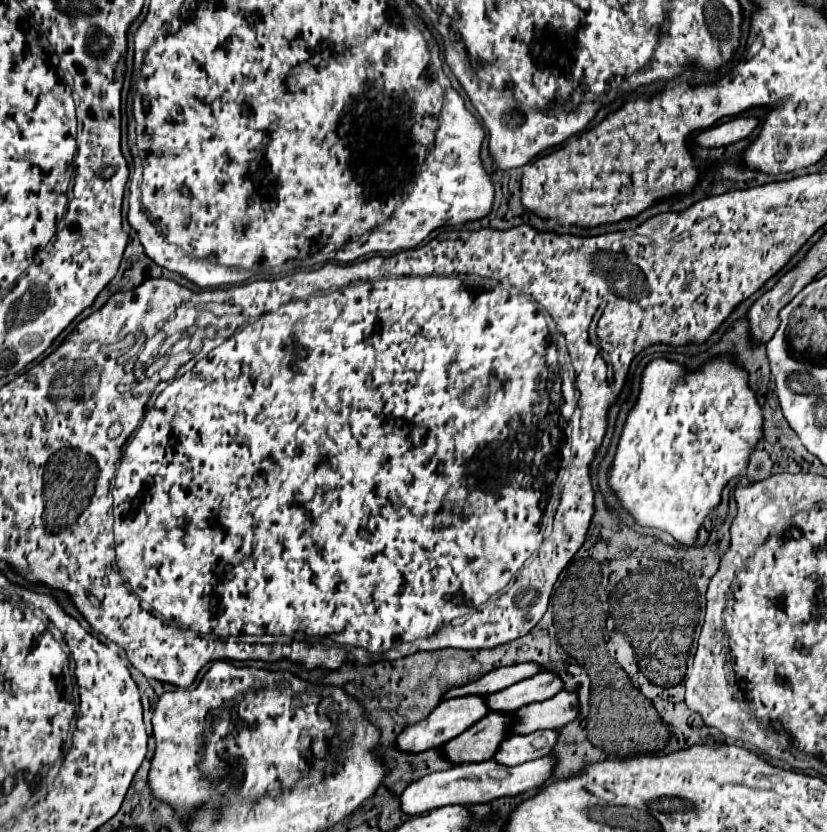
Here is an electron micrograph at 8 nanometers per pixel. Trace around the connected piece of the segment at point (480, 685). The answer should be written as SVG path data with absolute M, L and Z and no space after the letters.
M519 663L513 667L501 667L501 669L493 669L487 675L483 675L481 679L477 679L475 683L469 683L465 687L459 689L451 689L451 693L445 699L451 697L461 697L461 695L471 695L471 693L483 693L483 695L491 695L497 693L517 681L523 681L527 677L533 677L537 671L541 671L539 663Z

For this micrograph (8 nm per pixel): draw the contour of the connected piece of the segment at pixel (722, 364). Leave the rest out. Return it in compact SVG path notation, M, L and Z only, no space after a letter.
M735 353L715 355L695 371L687 371L681 363L663 357L653 359L643 369L639 395L624 425L608 483L635 523L667 531L677 543L691 547L705 517L721 503L725 485L747 473L751 453L763 439L763 421L757 393L749 387L749 373L735 359Z

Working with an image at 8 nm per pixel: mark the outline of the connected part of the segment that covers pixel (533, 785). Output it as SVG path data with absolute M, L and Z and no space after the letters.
M547 755L535 761L527 761L515 767L507 767L497 763L495 759L489 761L481 761L481 763L463 763L463 765L455 765L447 771L439 771L439 773L431 773L415 783L411 783L411 787L407 787L403 791L401 797L401 809L405 813L411 815L421 815L425 811L437 809L437 807L445 807L445 805L477 805L477 803L489 803L497 797L515 797L519 793L531 791L531 789L539 789L551 775L553 769L557 767L557 757L555 755Z

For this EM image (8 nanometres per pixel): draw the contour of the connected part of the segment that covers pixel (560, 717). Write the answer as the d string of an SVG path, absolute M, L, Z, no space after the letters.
M563 691L547 701L525 705L519 711L515 711L515 715L517 715L517 723L513 725L513 733L525 735L525 733L533 733L539 729L561 729L579 717L579 697L573 691Z

